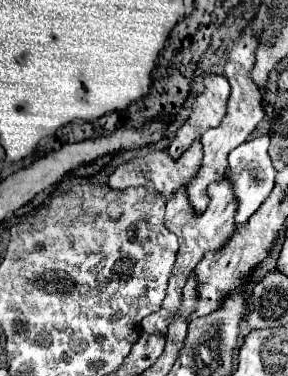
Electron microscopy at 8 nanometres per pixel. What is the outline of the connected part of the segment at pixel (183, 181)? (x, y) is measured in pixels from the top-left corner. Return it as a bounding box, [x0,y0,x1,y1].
[109,140,203,198]

